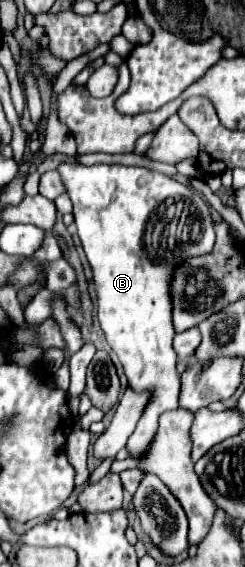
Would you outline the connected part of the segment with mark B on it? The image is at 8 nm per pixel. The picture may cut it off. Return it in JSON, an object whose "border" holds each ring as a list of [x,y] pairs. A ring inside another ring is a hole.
{"border":[[[74,162],[74,164],[60,164],[58,174],[62,176],[68,196],[74,204],[74,220],[78,226],[84,254],[92,268],[92,280],[94,280],[96,298],[98,298],[98,320],[106,334],[106,340],[110,348],[116,352],[120,364],[124,366],[124,372],[132,388],[152,392],[152,404],[148,404],[148,408],[144,410],[140,424],[136,426],[134,434],[128,438],[128,444],[126,444],[130,450],[130,456],[140,456],[140,452],[148,448],[148,444],[152,442],[152,436],[156,434],[156,420],[160,412],[178,408],[180,374],[176,372],[178,360],[172,348],[172,340],[176,336],[176,330],[172,324],[172,276],[174,276],[174,266],[180,266],[188,258],[204,256],[212,252],[214,242],[216,242],[212,208],[206,202],[202,202],[200,196],[192,196],[192,190],[180,184],[176,178],[170,178],[160,172],[152,172],[148,168],[118,166],[118,164],[82,166]],[[170,198],[188,198],[196,206],[196,210],[202,216],[200,240],[196,242],[190,240],[188,244],[168,242],[168,234],[164,234],[164,222],[160,220],[160,216],[156,220],[154,214]]]}

